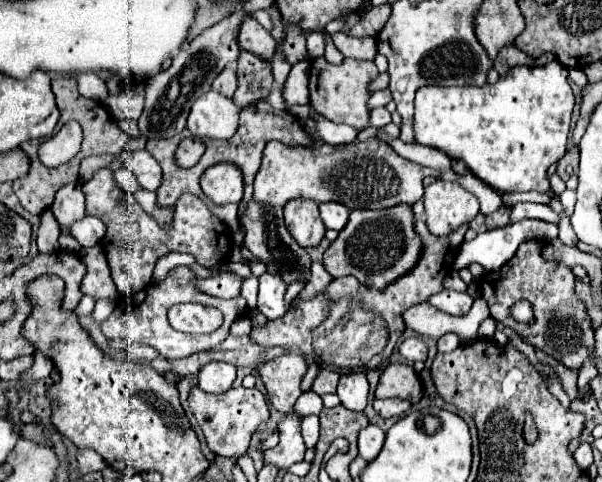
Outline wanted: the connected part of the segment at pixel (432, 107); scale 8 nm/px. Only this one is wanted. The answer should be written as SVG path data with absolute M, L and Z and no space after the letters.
M560 62L546 66L516 66L496 84L478 86L424 86L416 92L414 136L424 146L438 148L450 158L462 160L482 182L498 192L540 192L548 194L548 206L556 212L562 210L560 200L548 180L550 164L558 162L566 152L566 138L570 132L570 116L574 108L574 94L568 84L568 70Z

